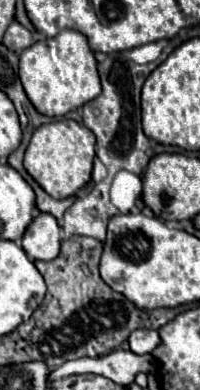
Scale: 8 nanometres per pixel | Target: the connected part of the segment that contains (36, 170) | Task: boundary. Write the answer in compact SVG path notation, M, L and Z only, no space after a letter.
M55 120L39 126L25 150L23 166L31 178L53 198L69 198L91 180L95 160L95 136L75 120Z

